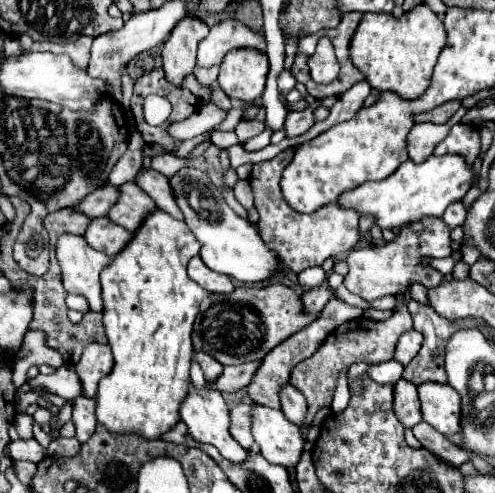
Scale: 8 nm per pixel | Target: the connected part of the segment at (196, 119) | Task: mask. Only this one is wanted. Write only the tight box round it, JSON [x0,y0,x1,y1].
[168,104,226,142]

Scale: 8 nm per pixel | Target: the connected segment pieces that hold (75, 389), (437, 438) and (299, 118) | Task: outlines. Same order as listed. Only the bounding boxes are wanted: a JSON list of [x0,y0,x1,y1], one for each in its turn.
[[27,366,82,402],[412,422,472,468],[284,100,320,138]]

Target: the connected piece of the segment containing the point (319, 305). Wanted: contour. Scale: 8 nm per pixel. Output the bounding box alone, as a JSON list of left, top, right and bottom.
[302,286,334,310]

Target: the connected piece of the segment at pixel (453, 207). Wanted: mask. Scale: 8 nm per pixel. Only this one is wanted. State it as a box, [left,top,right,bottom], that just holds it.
[442,202,466,228]

